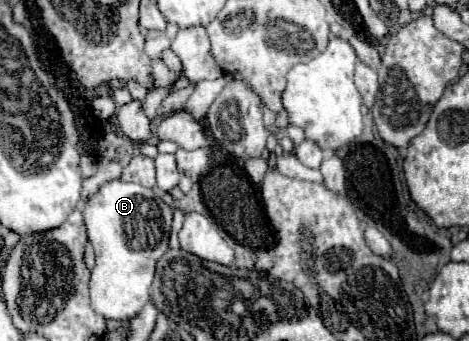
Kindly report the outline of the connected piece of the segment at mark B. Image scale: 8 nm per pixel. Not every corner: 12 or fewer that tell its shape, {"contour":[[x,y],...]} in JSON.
{"contour":[[115,179],[83,217],[91,305],[131,321],[151,299],[173,211]]}

